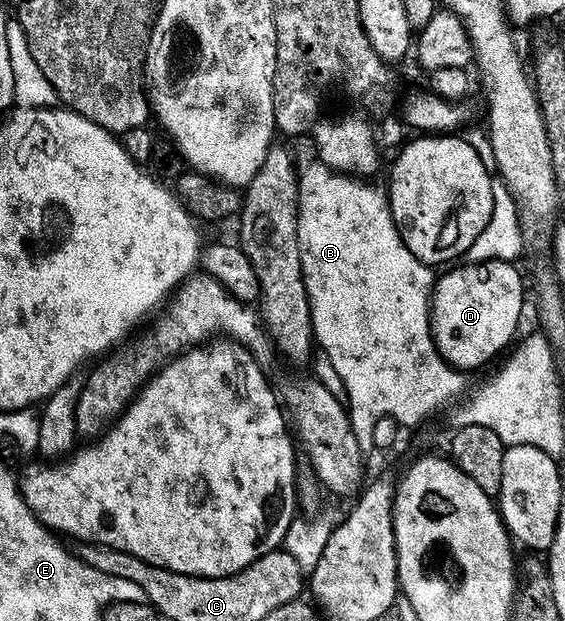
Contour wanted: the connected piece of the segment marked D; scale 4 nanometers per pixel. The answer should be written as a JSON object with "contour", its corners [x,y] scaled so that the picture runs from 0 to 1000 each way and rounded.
{"contour":[[[887,415],[855,425],[805,430],[777,449],[765,472],[765,539],[768,559],[798,589],[832,602],[837,593],[853,593],[873,573],[912,552],[924,494],[935,490],[935,464],[924,459],[924,444]]]}

